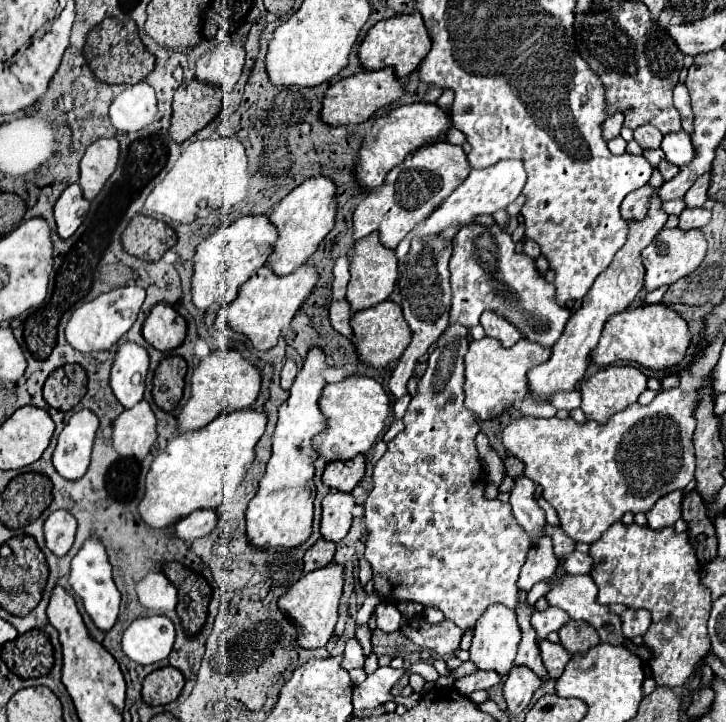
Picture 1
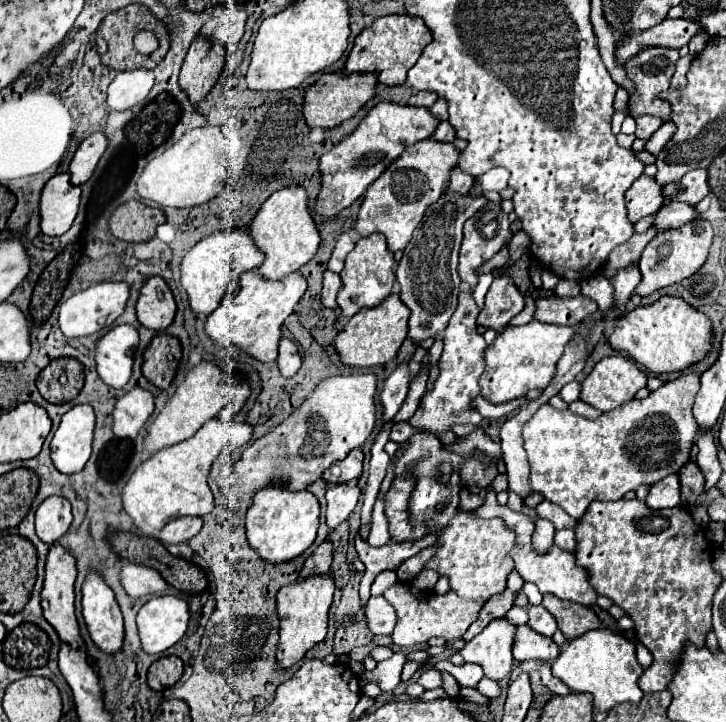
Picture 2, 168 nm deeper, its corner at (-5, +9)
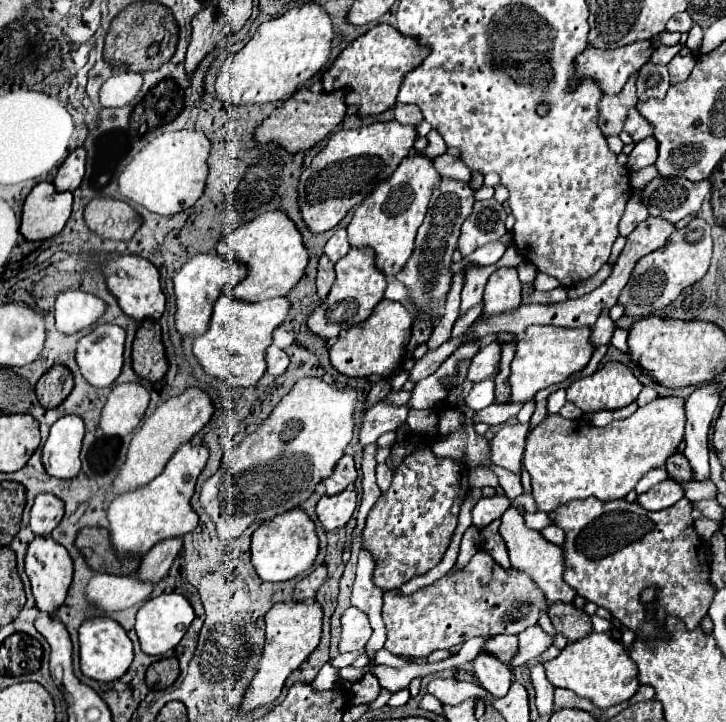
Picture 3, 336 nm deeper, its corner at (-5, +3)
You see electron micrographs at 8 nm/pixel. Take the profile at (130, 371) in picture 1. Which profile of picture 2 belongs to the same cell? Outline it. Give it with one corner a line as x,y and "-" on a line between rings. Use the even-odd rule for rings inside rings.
129,324
113,326
95,342
95,368
107,386
123,388
131,378
133,348
137,348
137,330

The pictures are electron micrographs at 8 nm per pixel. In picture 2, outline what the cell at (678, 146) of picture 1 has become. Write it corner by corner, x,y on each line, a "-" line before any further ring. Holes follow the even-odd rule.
665,122
652,136
647,140
645,150
657,156
661,152
661,148
669,142
669,138
673,136
675,126
671,122

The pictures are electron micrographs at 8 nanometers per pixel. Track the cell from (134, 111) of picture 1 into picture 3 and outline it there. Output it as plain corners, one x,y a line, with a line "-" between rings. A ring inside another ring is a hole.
115,72
105,80
99,92
103,108
121,108
127,106
141,92
143,76
135,72

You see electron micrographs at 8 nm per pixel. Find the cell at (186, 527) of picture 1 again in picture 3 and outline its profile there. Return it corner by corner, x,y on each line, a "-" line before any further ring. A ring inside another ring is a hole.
167,538
157,542
145,556
141,562
139,572
135,574
141,580
149,580
149,582
159,582
171,568
175,556
181,552
183,548
183,538

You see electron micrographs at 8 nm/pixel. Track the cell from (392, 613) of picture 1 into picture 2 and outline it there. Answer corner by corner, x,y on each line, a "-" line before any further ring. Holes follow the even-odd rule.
371,596
367,604
361,608
361,614
373,636
391,634
395,628
395,620
397,620
395,610
383,596

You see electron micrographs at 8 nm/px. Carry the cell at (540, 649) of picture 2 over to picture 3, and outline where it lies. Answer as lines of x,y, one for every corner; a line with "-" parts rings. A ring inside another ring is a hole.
499,634
493,636
483,650
495,654
497,658
501,658
503,662
511,662
511,658
515,658
515,654
519,652
519,638
517,636
507,636
507,634

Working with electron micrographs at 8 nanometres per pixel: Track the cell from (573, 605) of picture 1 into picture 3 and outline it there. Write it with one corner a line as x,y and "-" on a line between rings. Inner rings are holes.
509,508
503,516
501,516
501,526
499,526
499,532
507,544
507,550
509,550
509,558
511,558
511,566
525,572
535,584
537,588
545,594
547,602
553,604
553,602
563,602
563,604
573,604
577,592
567,586
567,582
563,580
563,572
565,572
565,556
563,556
563,548
547,542
539,532
531,530
525,526
525,520
523,516
515,510
515,508

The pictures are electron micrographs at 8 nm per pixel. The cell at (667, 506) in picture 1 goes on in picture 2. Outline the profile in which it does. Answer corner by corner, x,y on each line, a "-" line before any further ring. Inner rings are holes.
667,476
659,480
659,484
653,484
649,488
645,504
653,510
663,510
663,508
673,508
679,504
679,478
677,476

